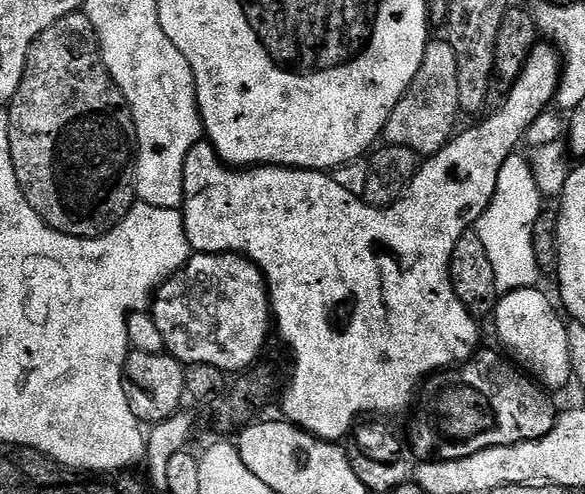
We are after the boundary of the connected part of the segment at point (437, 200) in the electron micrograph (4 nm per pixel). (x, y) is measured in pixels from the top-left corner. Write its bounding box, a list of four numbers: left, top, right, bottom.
[183,42,563,443]

